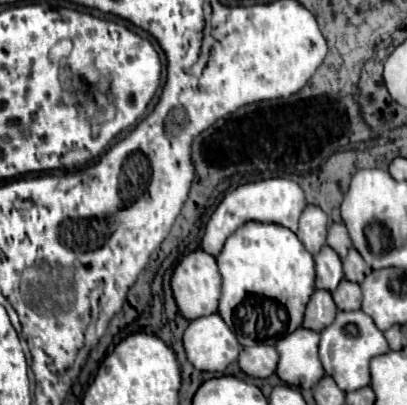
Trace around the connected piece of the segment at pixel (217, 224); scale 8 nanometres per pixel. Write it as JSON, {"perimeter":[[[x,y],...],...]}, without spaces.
{"perimeter":[[[276,177],[240,185],[232,193],[228,193],[222,199],[222,203],[216,207],[216,211],[212,213],[212,217],[210,217],[208,225],[206,225],[206,233],[202,237],[201,247],[206,253],[216,257],[222,251],[226,239],[246,221],[278,223],[278,225],[288,227],[290,231],[296,231],[298,229],[298,219],[300,219],[304,207],[306,207],[304,191],[292,179]]]}

